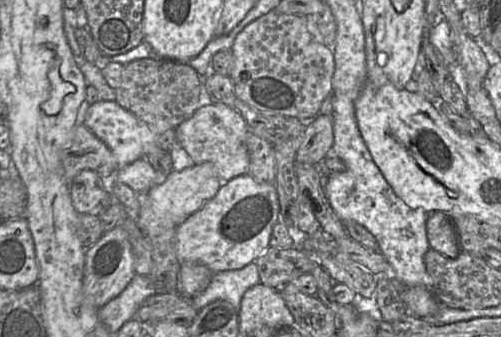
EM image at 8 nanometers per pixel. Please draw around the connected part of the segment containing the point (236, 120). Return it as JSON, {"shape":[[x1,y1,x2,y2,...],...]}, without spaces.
{"shape":[[210,101,202,104,189,118,174,128,177,142,186,150,194,164,212,163,223,182,249,174,246,143,248,132,249,128,237,110,223,103]]}

